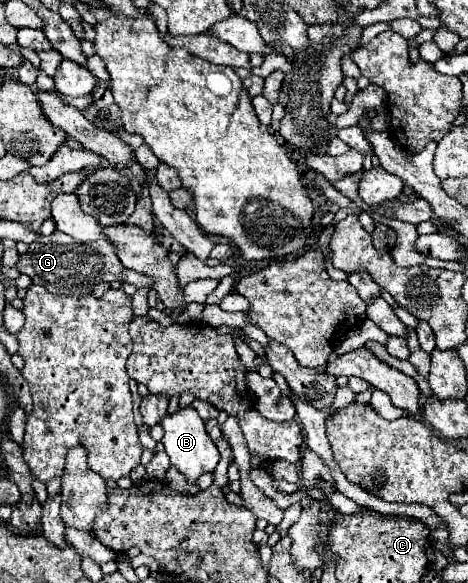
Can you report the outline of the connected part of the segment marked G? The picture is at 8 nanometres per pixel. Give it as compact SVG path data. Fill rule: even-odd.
M53 231L49 237L39 237L27 247L27 253L21 255L17 269L33 279L33 283L39 283L47 287L51 293L57 295L89 295L95 285L99 283L109 283L109 281L127 281L133 283L135 287L149 287L153 283L151 277L131 271L123 267L117 259L115 247L109 241L91 241L91 243L81 243L75 241L73 237Z

